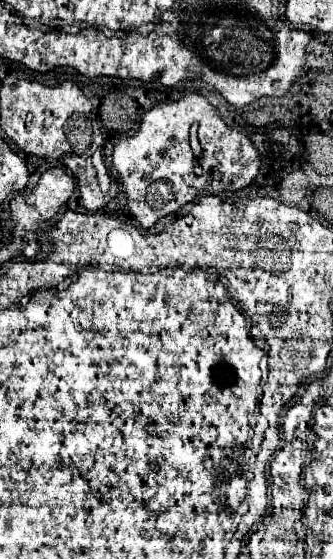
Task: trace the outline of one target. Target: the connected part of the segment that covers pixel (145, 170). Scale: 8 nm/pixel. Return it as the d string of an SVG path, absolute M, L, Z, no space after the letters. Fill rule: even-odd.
M198 93L187 94L177 101L171 101L171 104L159 104L145 110L139 130L115 144L113 164L125 188L129 210L143 228L151 228L167 214L175 214L204 190L210 193L242 190L251 184L261 168L259 152L253 148L249 138L233 129L229 135L229 127L221 120L217 109ZM192 122L199 124L199 142L203 148L199 158L199 164L203 166L203 174L200 175L193 174L195 158L189 146Z

